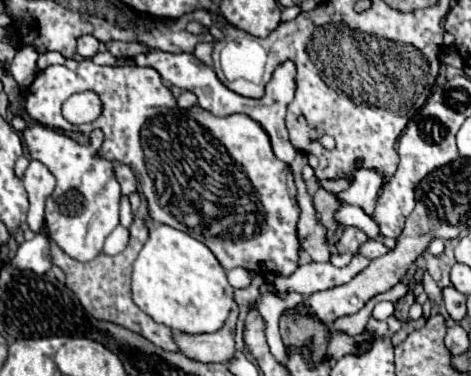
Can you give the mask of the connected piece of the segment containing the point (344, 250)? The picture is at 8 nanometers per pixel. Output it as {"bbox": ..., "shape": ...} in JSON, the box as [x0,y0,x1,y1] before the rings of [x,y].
{"bbox":[335,226,369,254],"shape":[[[347,226],[341,240],[337,240],[335,248],[337,248],[337,254],[355,254],[359,250],[359,246],[363,246],[369,238],[365,236],[365,232],[361,232],[359,228],[353,228],[353,226]]]}

